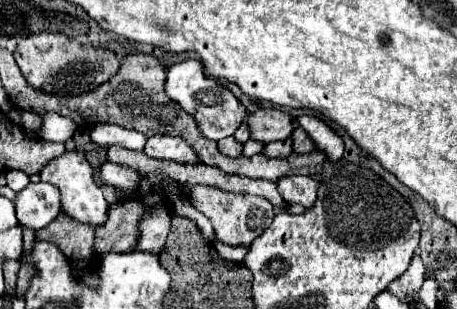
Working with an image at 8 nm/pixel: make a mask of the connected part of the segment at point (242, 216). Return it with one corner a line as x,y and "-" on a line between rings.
194,186
190,190
190,204
212,220
218,240
228,246
250,246
252,240
260,236
274,218
274,208
268,200
250,194
232,194
212,186

